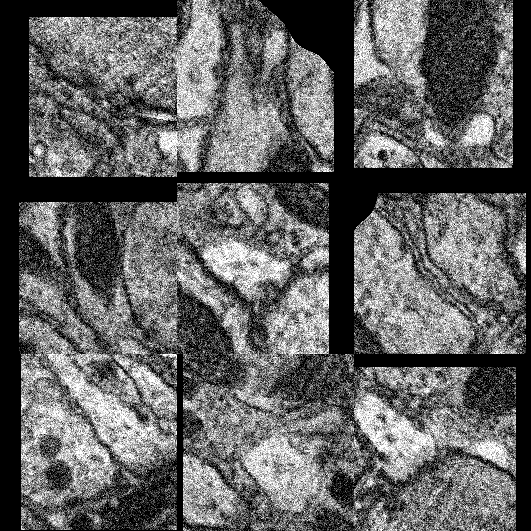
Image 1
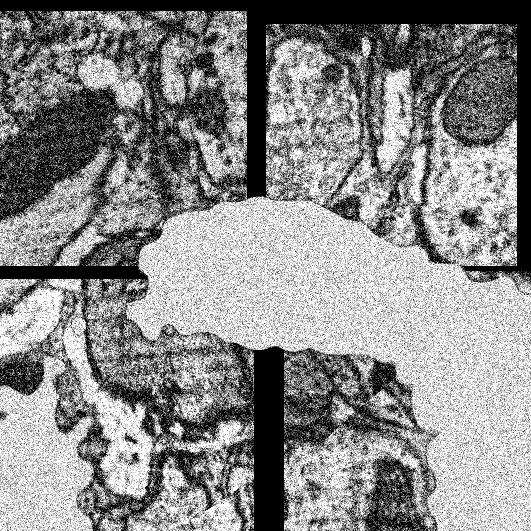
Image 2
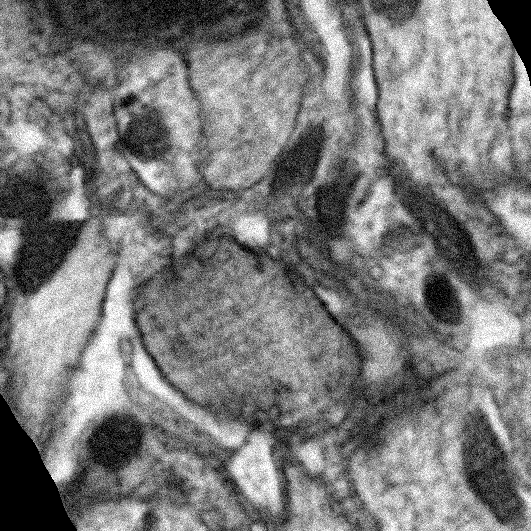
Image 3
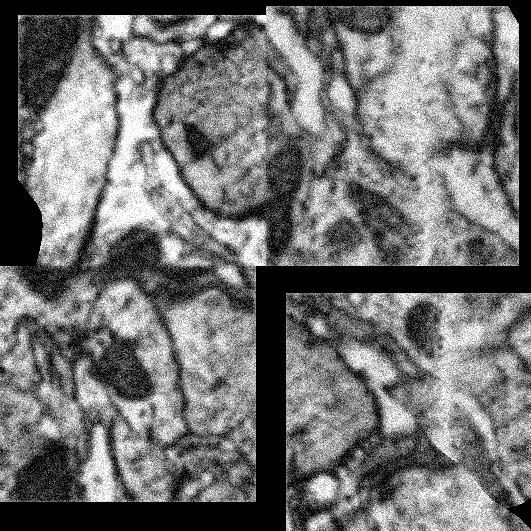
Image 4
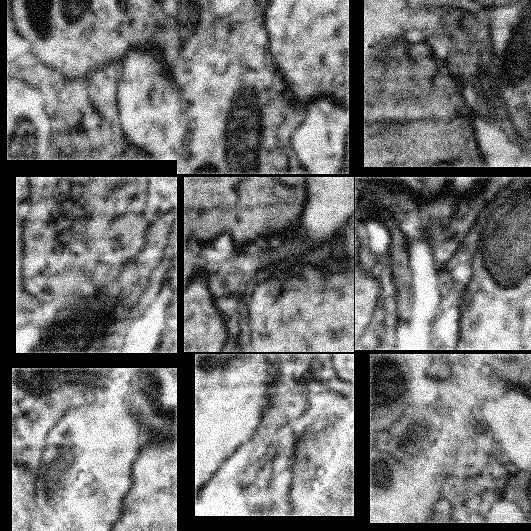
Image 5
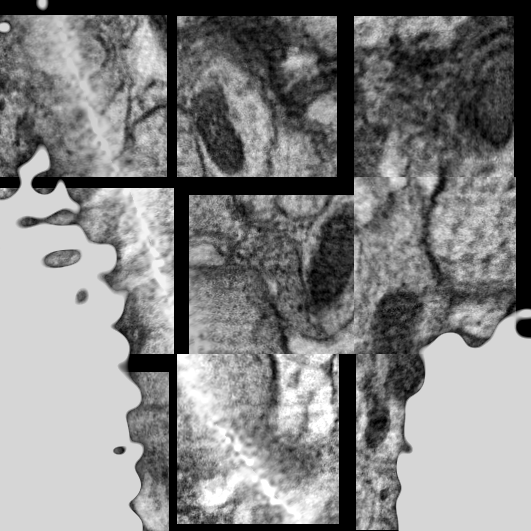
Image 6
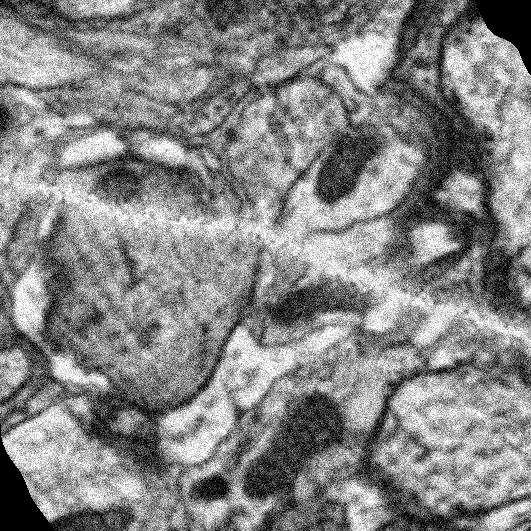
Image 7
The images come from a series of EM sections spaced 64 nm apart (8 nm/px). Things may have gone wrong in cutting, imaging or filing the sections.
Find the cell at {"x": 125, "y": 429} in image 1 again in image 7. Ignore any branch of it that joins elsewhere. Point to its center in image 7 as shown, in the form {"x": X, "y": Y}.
{"x": 357, "y": 183}

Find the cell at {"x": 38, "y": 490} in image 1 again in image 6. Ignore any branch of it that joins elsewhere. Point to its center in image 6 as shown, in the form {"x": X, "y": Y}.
{"x": 292, "y": 162}

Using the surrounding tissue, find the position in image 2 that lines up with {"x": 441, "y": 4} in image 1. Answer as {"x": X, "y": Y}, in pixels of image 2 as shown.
{"x": 29, "y": 186}

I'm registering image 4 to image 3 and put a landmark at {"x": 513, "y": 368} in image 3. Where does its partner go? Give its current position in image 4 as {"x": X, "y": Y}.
{"x": 497, "y": 365}

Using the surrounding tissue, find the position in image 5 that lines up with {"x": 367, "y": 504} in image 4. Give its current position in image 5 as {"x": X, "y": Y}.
{"x": 254, "y": 276}

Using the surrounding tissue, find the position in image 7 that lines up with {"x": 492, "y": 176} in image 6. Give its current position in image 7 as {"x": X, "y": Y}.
{"x": 504, "y": 390}

